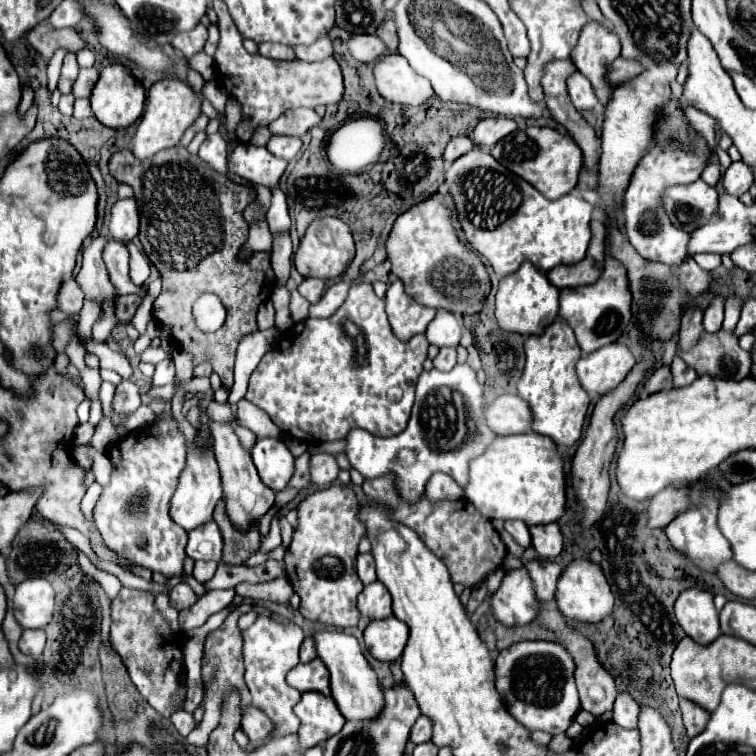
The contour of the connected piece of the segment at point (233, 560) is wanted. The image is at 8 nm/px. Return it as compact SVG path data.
M223 500L217 504L213 518L217 520L223 540L225 540L225 548L223 548L223 558L229 564L245 564L249 560L249 556L253 556L259 546L261 546L261 536L259 536L259 526L251 526L249 532L239 534L233 524L229 522L227 514L225 514L225 504Z

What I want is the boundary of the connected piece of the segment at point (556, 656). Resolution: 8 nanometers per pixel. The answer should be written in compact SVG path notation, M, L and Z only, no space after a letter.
M519 642L499 652L495 662L497 690L509 704L511 714L529 730L563 734L575 720L579 706L575 686L575 666L565 648L557 642Z

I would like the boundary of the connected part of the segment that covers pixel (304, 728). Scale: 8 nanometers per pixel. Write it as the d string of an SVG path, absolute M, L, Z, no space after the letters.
M305 692L301 696L301 702L295 706L295 714L301 720L299 744L303 750L323 744L345 724L345 718L341 716L337 704L319 692Z

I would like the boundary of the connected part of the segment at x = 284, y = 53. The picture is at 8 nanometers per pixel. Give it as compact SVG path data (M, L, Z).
M271 42L259 44L259 54L273 58L273 60L295 60L293 48L285 46L285 44L271 44Z

